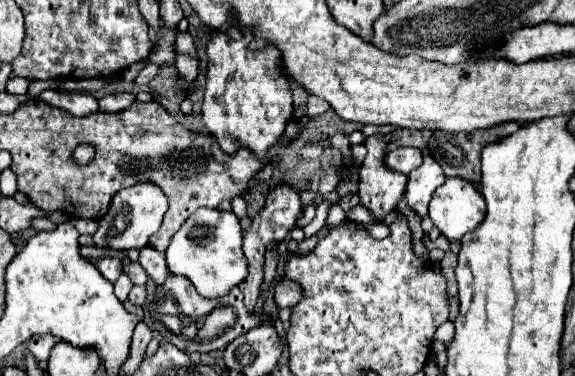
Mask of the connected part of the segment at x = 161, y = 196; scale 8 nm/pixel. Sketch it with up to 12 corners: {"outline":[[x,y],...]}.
{"outline":[[153,182],[111,200],[95,246],[143,248],[169,200]]}

